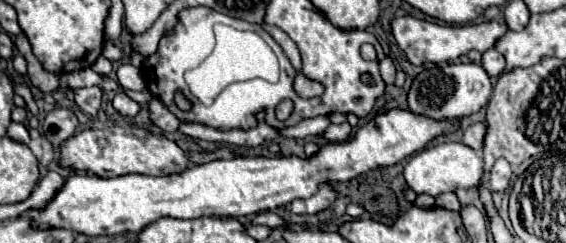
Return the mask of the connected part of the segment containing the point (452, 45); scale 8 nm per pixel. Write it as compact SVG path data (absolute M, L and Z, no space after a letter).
M413 16L395 18L391 22L391 28L393 28L393 36L395 36L397 44L403 48L409 62L415 66L421 66L428 62L438 64L443 61L455 61L459 56L467 54L469 50L485 52L485 50L493 48L495 42L509 30L503 20L489 20L489 22L465 24L465 26L441 26L435 22L417 20Z

